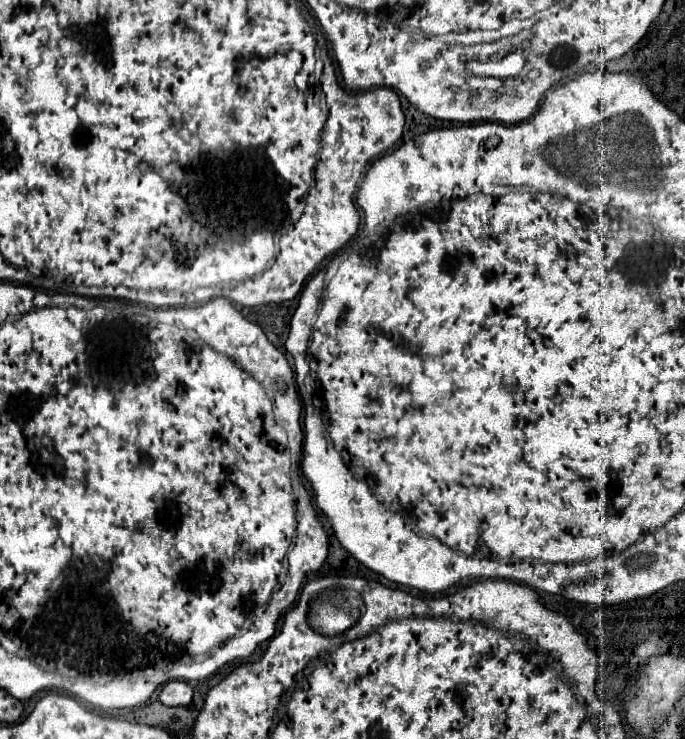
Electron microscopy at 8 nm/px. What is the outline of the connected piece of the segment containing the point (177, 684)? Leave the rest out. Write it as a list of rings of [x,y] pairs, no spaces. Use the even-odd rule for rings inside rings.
[[[173,680],[173,682],[167,682],[159,694],[159,700],[161,704],[165,706],[185,706],[189,704],[193,698],[193,690],[187,682],[183,680]]]

